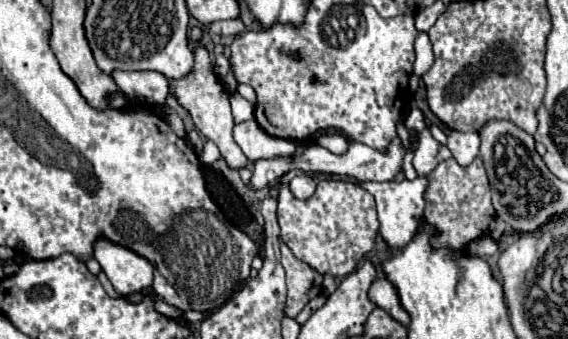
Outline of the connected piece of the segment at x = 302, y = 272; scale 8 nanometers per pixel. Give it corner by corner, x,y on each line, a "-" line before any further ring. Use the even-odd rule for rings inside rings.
285,243
281,247
281,265
287,275
285,315
295,317
309,299
323,293
323,275
305,261
299,261

